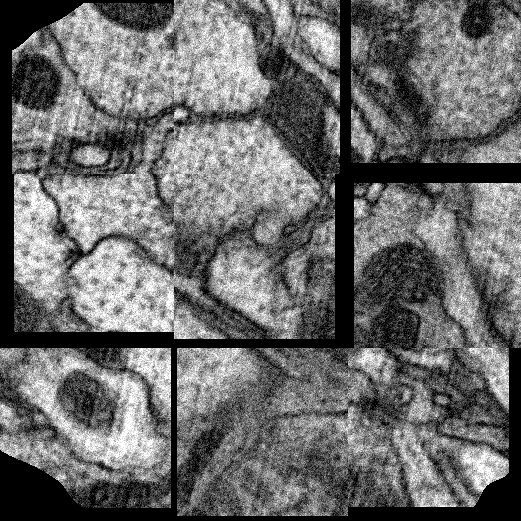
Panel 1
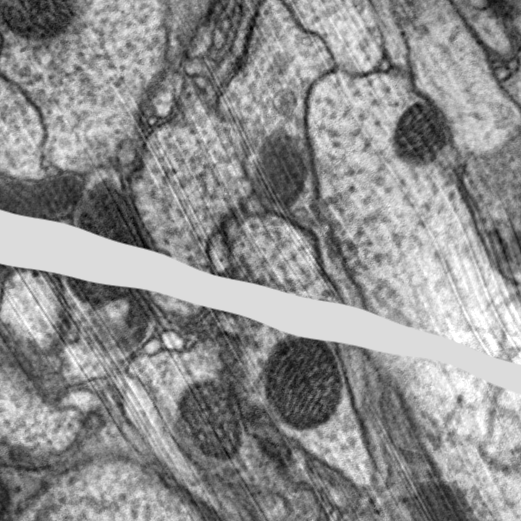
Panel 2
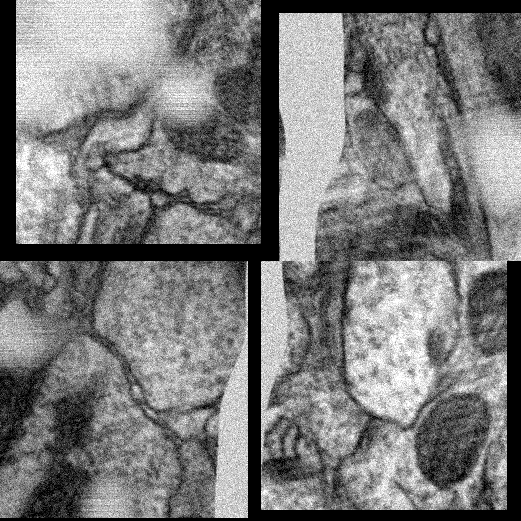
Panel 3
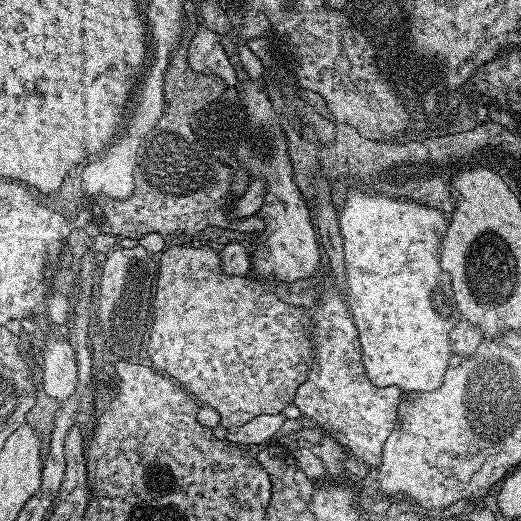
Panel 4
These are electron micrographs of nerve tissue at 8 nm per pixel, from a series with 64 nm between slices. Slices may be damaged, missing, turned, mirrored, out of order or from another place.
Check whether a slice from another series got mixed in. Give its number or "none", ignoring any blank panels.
none

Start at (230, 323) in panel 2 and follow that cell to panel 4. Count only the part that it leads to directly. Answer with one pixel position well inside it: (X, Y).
(251, 204)

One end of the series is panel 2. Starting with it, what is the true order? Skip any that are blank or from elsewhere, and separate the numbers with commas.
2, 1, 4, 3

